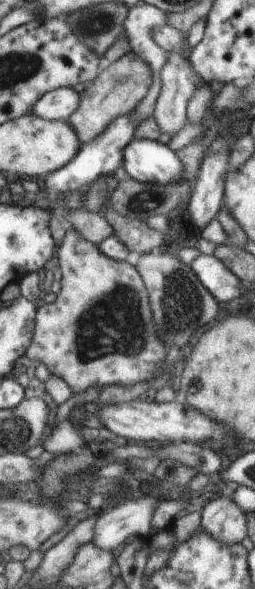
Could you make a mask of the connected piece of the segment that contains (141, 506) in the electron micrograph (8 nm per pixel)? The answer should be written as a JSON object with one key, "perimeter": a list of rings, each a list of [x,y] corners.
{"perimeter":[[[153,494],[128,499],[100,516],[93,543],[116,554],[132,538],[147,539],[153,533],[150,520],[161,500]]]}

